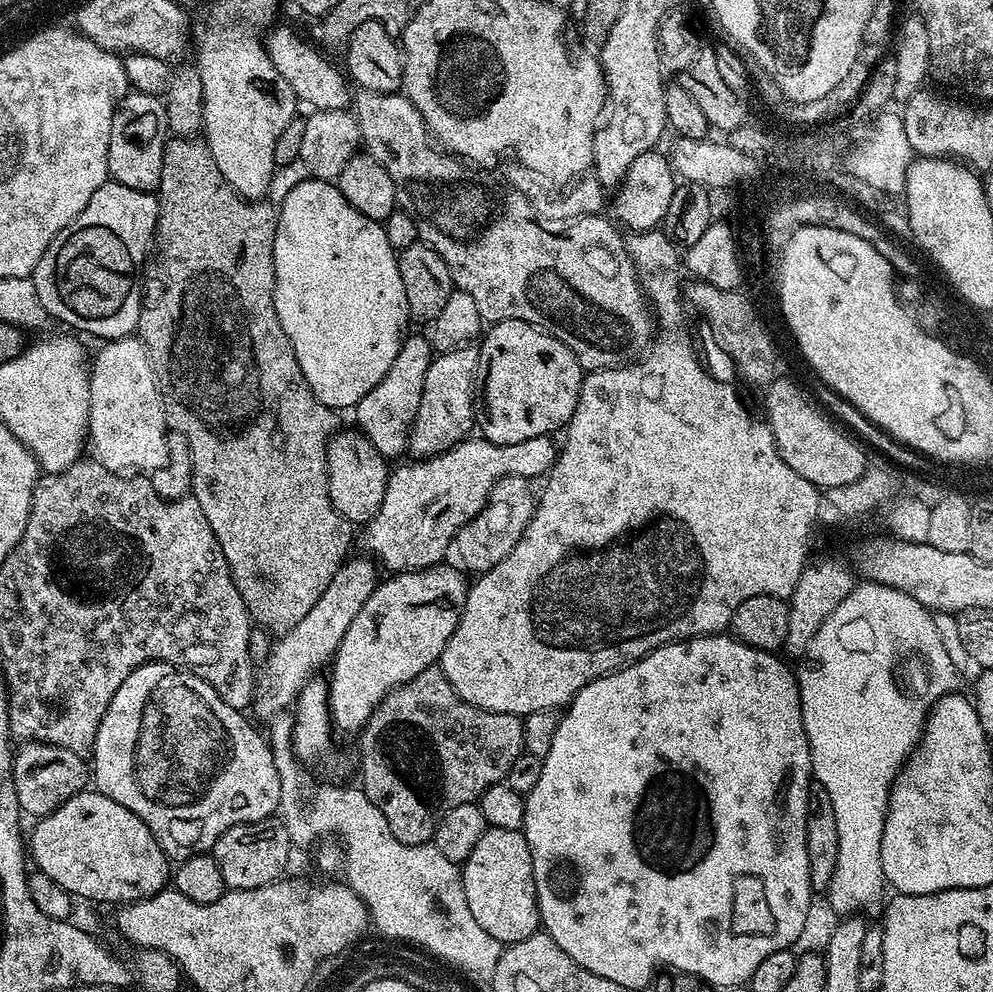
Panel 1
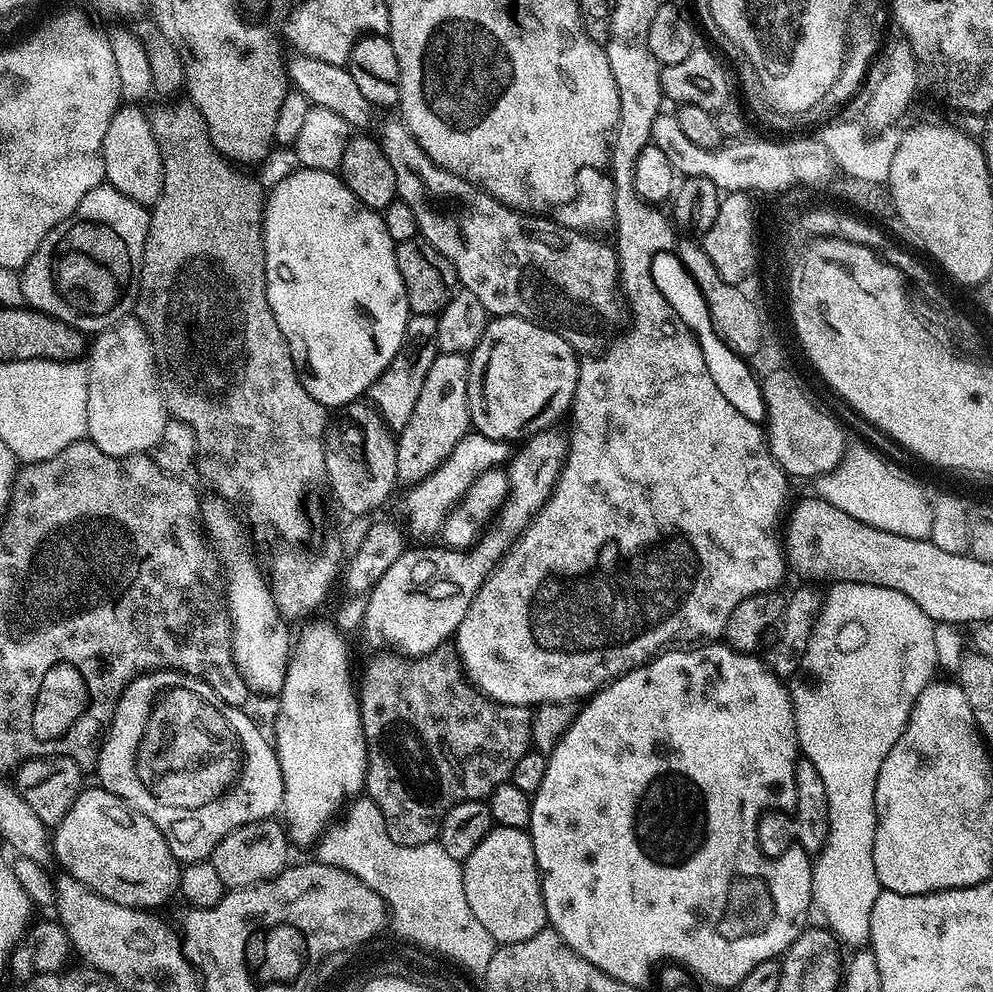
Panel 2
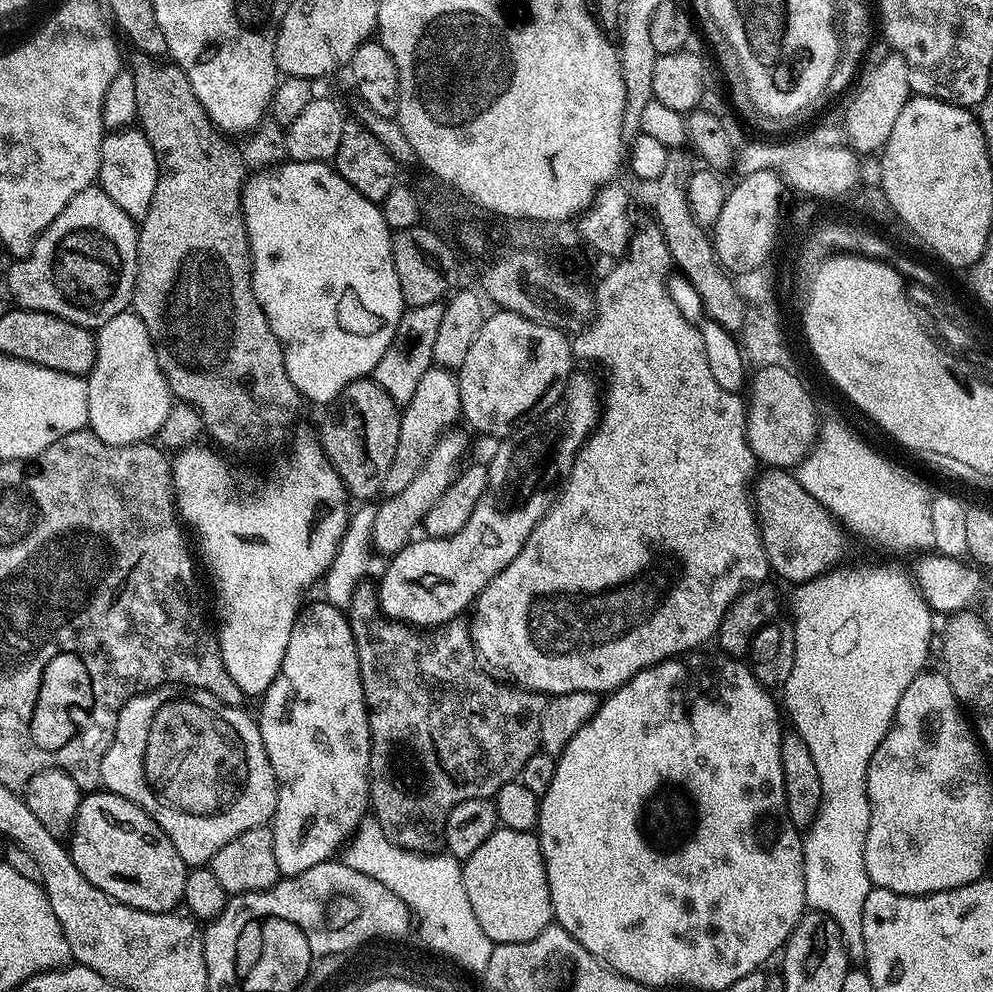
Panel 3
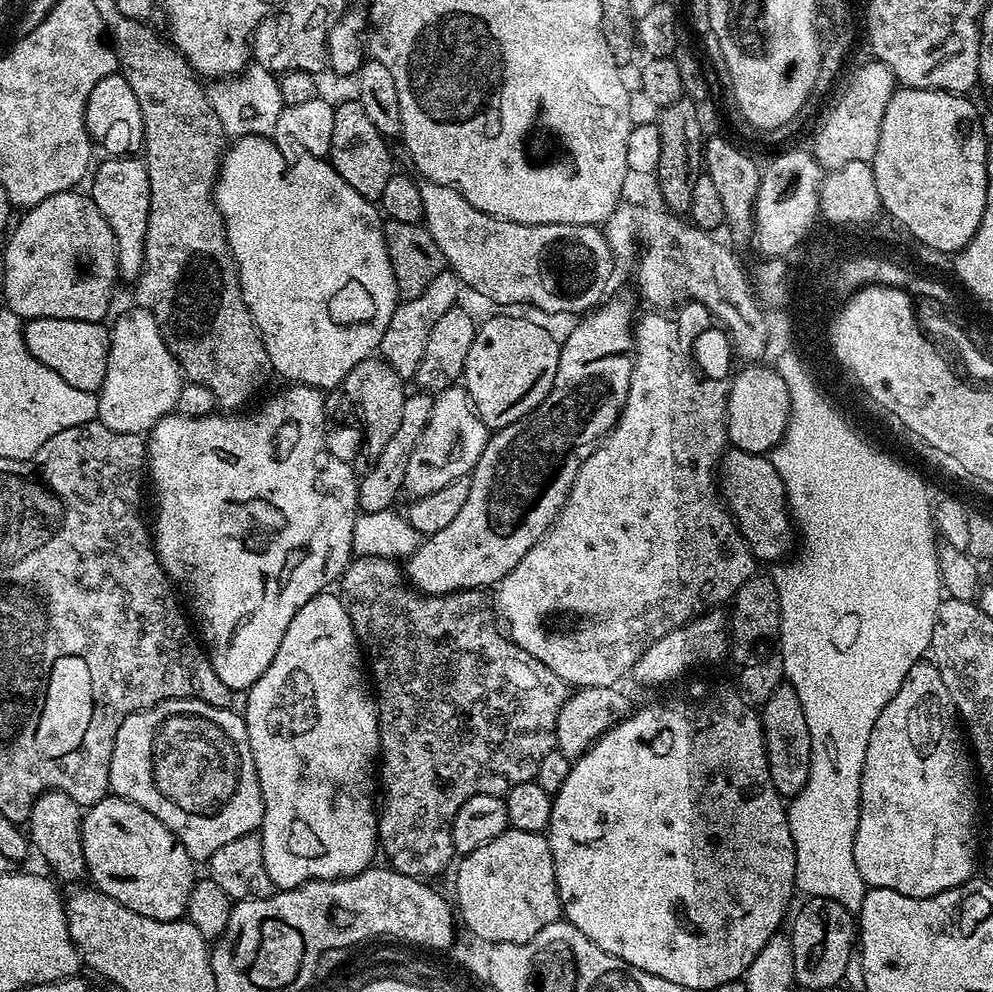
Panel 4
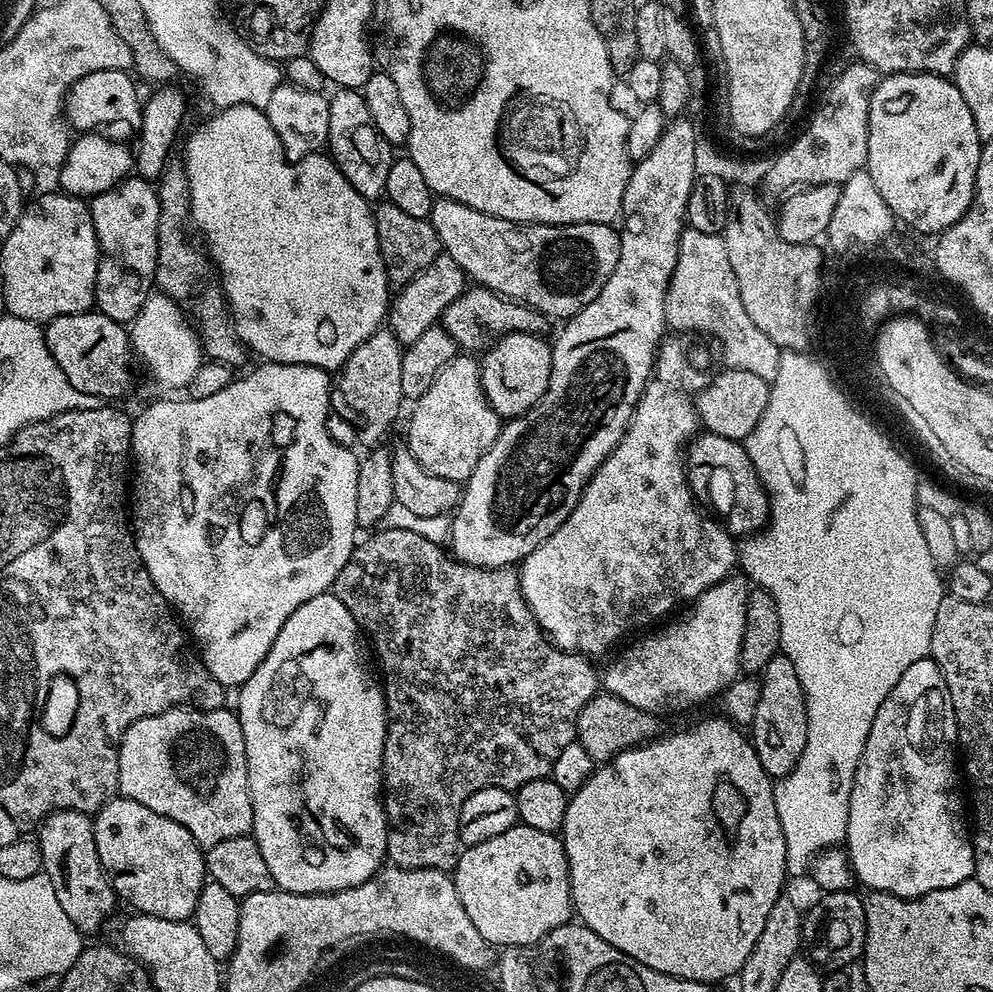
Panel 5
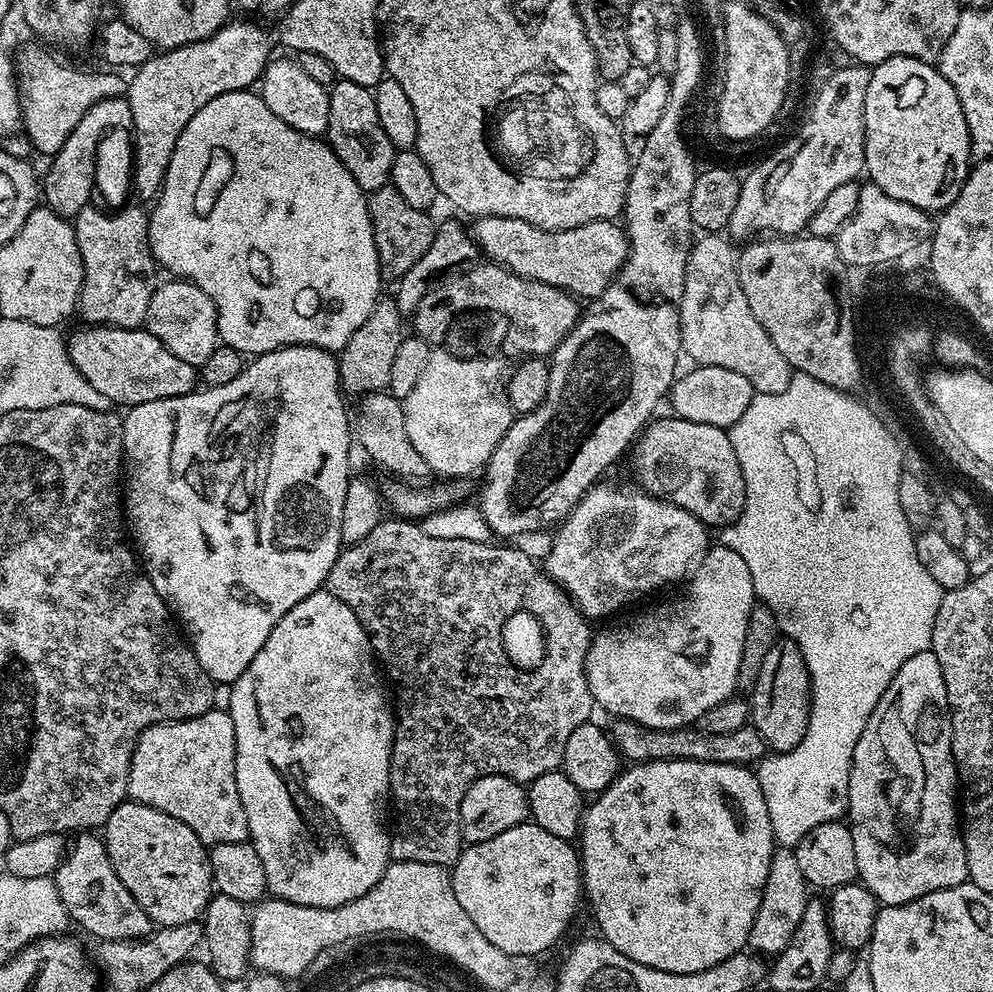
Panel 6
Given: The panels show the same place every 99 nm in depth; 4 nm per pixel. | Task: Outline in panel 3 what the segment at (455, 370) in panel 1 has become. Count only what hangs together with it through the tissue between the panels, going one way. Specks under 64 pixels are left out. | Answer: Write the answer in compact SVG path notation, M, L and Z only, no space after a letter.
M439 366L428 368L426 374L422 374L422 378L418 378L418 386L414 389L414 398L410 398L410 402L403 405L401 411L398 446L394 450L394 462L390 462L390 468L386 470L386 480L382 489L385 497L396 496L402 490L406 490L406 486L410 484L414 474L423 466L425 456L428 456L441 434L453 425L451 423L454 420L459 421L461 416L459 379L449 369Z

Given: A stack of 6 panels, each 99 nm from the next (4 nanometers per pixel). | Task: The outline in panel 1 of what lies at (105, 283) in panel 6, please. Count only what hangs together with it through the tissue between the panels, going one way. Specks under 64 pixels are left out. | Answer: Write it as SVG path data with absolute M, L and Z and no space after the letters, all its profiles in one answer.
M132 90L120 101L110 126L108 151L108 175L115 183L143 192L155 193L159 189L167 123L161 97Z

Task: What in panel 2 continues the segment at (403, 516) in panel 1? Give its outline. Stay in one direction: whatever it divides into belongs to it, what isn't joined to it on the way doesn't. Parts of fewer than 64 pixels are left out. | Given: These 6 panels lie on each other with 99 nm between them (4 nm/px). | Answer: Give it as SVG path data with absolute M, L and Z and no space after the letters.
M469 431L458 446L448 455L448 460L440 464L437 472L432 472L421 484L415 485L412 492L412 524L420 532L439 533L445 516L463 499L474 478L486 470L503 465L509 459L510 448L503 440L491 440L481 432Z

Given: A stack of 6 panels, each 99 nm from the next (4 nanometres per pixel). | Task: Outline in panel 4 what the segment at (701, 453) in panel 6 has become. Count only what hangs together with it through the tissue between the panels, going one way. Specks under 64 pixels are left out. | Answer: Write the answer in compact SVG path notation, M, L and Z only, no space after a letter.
M729 447L722 457L723 468L722 500L736 521L748 549L757 561L783 561L789 555L788 547L794 544L794 525L784 483L782 478L778 478L778 470L774 470L771 459L758 452L743 452Z

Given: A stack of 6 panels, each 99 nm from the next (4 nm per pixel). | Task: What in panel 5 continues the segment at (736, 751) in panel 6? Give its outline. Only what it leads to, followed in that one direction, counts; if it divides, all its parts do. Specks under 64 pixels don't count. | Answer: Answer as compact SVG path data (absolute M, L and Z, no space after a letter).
M598 694L582 708L576 719L576 740L597 765L608 763L620 752L638 748L661 735L661 717L654 712L638 710L638 706L630 706L630 702L622 702L609 694Z

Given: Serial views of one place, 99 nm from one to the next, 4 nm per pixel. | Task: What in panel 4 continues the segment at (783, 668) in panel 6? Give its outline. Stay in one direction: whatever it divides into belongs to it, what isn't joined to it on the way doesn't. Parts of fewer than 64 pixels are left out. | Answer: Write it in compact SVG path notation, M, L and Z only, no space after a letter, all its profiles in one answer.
M782 683L770 694L770 698L762 706L760 720L764 723L764 745L770 766L770 782L774 782L774 790L778 790L781 798L797 796L810 778L812 747L810 746L810 726L806 726L806 714L802 714L802 702L798 702L798 694L792 689L791 684Z

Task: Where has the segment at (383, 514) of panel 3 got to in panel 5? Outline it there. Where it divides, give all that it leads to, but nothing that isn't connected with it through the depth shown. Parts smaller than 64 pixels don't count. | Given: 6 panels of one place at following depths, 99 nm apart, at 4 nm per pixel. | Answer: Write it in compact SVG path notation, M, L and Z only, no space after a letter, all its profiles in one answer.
M457 354L448 365L440 371L438 378L430 382L430 390L422 394L411 405L412 421L408 424L408 441L406 447L414 454L414 458L430 474L438 478L467 482L474 466L490 450L490 446L498 438L502 427L502 418L490 406L480 381L480 364L471 355Z

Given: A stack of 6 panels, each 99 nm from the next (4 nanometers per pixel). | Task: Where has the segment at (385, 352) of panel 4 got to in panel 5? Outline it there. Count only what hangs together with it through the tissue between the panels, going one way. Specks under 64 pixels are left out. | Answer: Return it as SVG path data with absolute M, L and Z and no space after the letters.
M441 254L434 262L430 262L430 266L426 266L426 270L422 270L422 274L418 274L410 283L399 289L391 301L386 320L400 339L401 345L418 342L419 336L426 334L426 330L437 327L446 306L450 306L450 302L454 302L454 298L458 298L465 287L466 277L462 266L458 266L454 258Z

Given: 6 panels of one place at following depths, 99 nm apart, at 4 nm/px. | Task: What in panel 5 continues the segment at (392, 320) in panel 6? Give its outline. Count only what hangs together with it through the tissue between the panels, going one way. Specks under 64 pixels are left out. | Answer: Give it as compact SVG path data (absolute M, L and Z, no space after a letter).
M381 326L377 332L370 334L366 342L362 342L346 358L346 362L335 373L334 379L330 384L330 408L333 413L336 412L348 424L353 424L360 431L360 440L367 446L376 446L381 443L380 440L388 432L388 427L396 420L396 415L400 412L400 404L405 403L402 394L402 358L404 357L404 348L400 339L391 327Z

